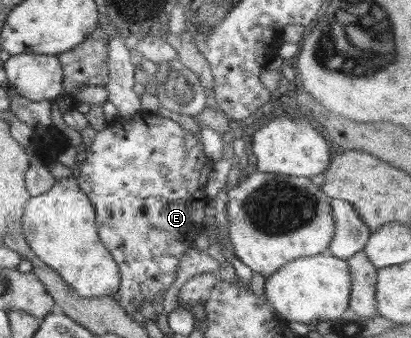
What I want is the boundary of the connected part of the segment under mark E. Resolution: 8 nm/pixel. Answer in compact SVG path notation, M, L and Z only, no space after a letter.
M139 111L133 118L119 118L101 129L86 149L87 159L79 171L81 191L95 206L99 240L118 265L120 286L113 296L127 313L140 309L143 301L152 302L175 281L183 254L193 245L204 228L204 209L212 196L207 191L212 166L204 153L201 133L191 134L178 121L158 114Z

